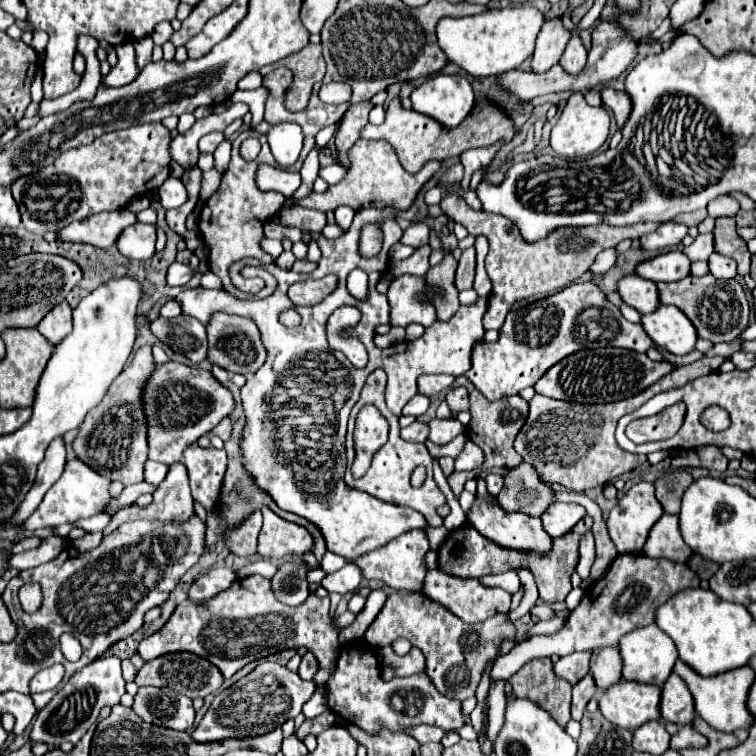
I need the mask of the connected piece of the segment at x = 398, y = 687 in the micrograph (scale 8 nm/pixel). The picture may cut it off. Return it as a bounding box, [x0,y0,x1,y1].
[326,643,468,733]

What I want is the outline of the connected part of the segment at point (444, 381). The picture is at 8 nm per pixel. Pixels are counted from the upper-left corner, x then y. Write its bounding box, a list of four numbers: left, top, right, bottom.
[418,375,456,397]

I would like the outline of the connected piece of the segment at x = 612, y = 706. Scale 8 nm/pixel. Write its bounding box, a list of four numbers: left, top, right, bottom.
[598,679,662,731]

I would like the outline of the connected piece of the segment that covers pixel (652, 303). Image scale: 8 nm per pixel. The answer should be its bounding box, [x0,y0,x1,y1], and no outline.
[618,275,660,315]

